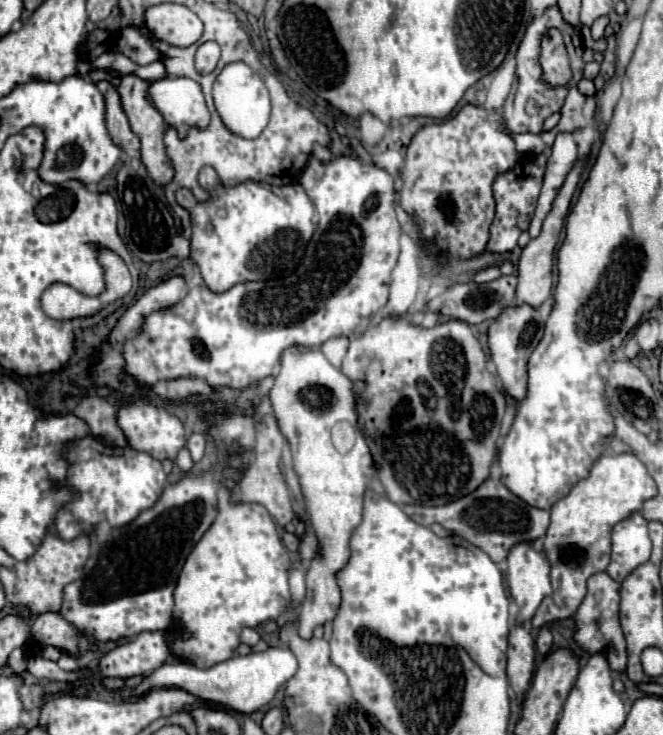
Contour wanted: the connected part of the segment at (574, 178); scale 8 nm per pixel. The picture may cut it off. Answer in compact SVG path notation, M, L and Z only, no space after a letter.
M576 161L574 169L568 173L548 217L544 219L544 225L542 225L542 233L536 237L536 239L530 239L530 243L522 249L522 255L520 255L520 261L518 261L518 289L516 289L516 305L530 305L534 309L538 309L550 295L552 295L552 265L554 265L554 251L556 251L556 245L558 245L558 237L560 237L560 231L562 231L562 221L566 219L568 215L568 209L570 209L570 201L572 201L572 195L576 191L576 185L578 185L578 179L580 179L580 173L584 169L586 161Z

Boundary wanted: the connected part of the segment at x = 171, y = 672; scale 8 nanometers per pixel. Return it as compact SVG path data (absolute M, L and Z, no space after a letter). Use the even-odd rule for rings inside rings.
M284 647L266 649L262 653L250 653L246 657L234 655L222 663L216 663L208 669L200 669L192 663L176 663L176 665L160 665L150 677L146 677L136 689L134 695L142 695L148 689L156 687L178 687L205 703L219 704L234 712L249 715L270 703L280 685L284 685L298 669L298 661L292 651Z

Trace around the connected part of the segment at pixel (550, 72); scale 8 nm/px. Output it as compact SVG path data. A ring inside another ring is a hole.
M550 29L544 33L540 63L542 63L544 79L552 87L566 85L570 81L572 77L570 61L568 61L568 53L566 53L566 47L564 47L564 41L558 29Z

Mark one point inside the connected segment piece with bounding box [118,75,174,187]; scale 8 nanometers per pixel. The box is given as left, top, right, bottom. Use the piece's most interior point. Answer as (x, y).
(146, 122)

